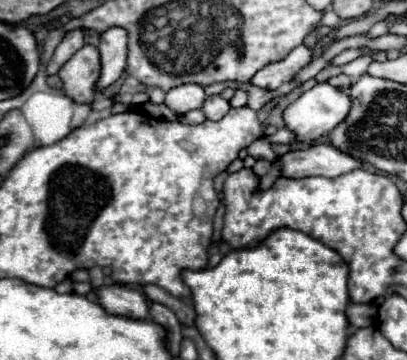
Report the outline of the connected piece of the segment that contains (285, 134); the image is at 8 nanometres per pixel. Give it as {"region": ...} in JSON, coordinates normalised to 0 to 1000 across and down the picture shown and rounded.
{"region":[[[686,356],[676,372],[666,372],[666,378],[651,378],[651,383],[661,383],[661,394],[690,394],[690,400],[715,400],[720,389],[725,389],[725,378],[720,378],[720,367],[710,367],[710,361],[700,361],[700,356]]]}

